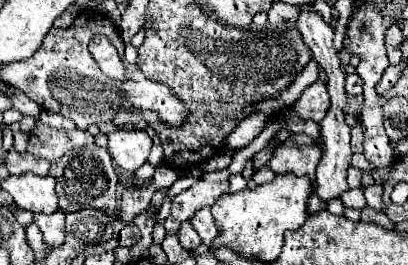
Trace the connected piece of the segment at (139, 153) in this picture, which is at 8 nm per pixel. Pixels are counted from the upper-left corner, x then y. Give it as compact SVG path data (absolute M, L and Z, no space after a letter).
M115 131L109 133L109 153L113 161L125 171L137 171L149 157L153 147L151 137L145 131Z

